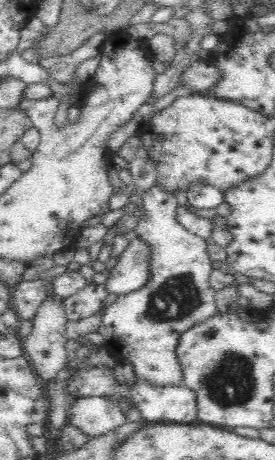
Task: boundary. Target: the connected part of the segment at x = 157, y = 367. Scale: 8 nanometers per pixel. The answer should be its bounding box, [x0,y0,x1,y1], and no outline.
[98,184,218,386]

